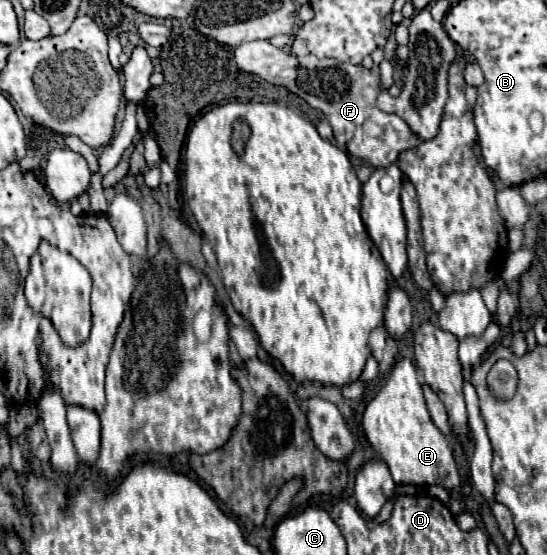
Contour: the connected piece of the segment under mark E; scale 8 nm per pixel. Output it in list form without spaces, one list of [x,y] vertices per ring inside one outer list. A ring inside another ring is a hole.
[[[403,358],[393,366],[387,384],[365,408],[363,428],[367,440],[381,454],[397,484],[439,484],[447,490],[455,490],[461,486],[453,450],[449,446],[449,440],[441,434],[441,430],[437,430],[427,412],[423,390],[417,380],[417,370],[411,360]]]

